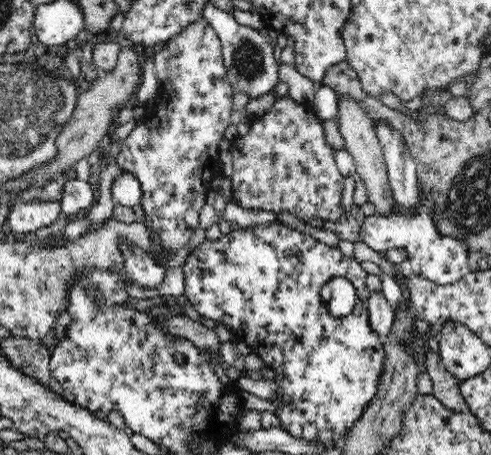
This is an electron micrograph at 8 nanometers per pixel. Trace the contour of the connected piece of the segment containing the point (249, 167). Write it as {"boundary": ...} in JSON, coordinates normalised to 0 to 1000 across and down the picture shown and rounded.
{"boundary":[[[562,218],[546,246],[509,264],[505,292],[485,297],[468,332],[477,363],[473,442],[495,459],[513,451],[513,462],[562,464],[562,473],[566,464],[591,464],[621,486],[648,479],[670,495],[705,486],[697,457],[705,393],[688,376],[680,327],[660,305],[648,255],[599,218]]]}

